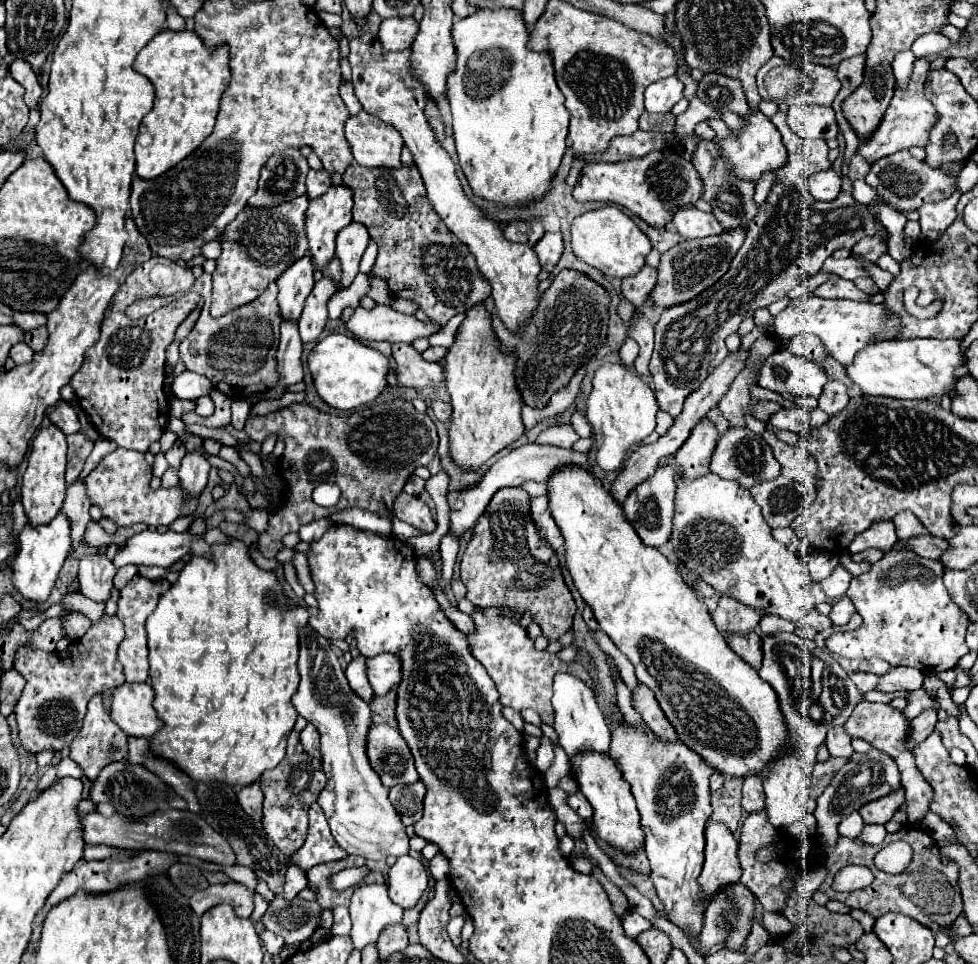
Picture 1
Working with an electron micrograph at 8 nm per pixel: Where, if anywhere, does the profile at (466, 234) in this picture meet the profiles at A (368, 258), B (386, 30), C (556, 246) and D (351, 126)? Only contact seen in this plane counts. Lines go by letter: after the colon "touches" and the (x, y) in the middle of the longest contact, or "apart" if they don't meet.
A: apart
B: touches (389, 50)
C: touches (536, 257)
D: touches (386, 122)

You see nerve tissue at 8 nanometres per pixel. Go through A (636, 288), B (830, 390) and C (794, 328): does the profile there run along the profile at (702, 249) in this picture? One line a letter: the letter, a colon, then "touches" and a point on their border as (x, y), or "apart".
A: touches (654, 285)
B: apart
C: apart

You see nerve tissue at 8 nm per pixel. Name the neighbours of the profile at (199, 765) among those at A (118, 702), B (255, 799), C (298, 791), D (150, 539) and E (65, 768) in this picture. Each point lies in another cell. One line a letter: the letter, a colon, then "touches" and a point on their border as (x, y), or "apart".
A: touches (154, 709)
B: touches (248, 785)
C: touches (281, 760)
D: touches (205, 556)
E: apart

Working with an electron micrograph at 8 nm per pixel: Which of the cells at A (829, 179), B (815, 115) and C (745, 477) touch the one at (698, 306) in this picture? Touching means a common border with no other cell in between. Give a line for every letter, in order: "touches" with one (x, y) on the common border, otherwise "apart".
A: touches (820, 200)
B: touches (800, 136)
C: apart

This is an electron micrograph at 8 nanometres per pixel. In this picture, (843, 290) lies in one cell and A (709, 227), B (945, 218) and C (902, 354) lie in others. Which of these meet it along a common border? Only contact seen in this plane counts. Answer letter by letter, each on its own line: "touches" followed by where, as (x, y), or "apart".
A: apart
B: apart
C: apart

